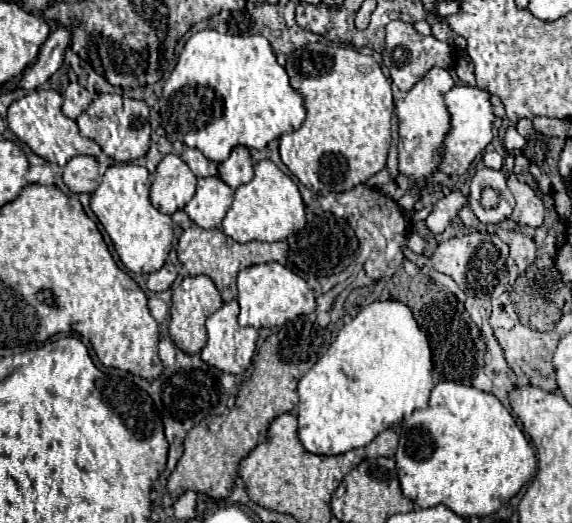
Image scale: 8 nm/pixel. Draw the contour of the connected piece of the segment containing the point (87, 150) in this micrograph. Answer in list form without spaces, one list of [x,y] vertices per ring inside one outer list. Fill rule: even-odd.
[[[36,88],[29,91],[24,98],[16,100],[10,104],[8,108],[8,126],[12,130],[12,134],[24,142],[34,154],[38,154],[40,158],[54,162],[58,166],[64,166],[70,158],[80,156],[80,154],[88,154],[88,156],[98,156],[100,154],[100,146],[88,138],[82,138],[78,132],[78,126],[74,120],[66,118],[62,114],[62,96],[54,90],[42,90]]]

